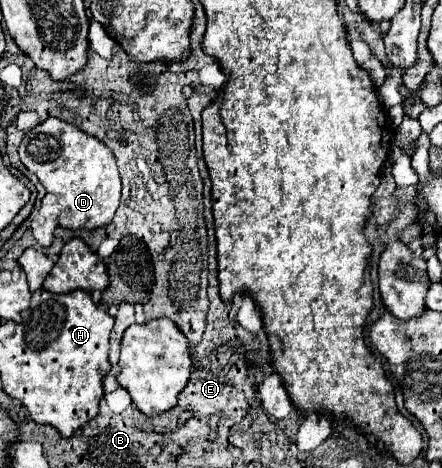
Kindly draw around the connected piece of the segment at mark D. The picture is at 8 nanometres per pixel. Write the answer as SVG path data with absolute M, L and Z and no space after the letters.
M48 118L24 134L18 154L22 164L38 176L46 192L58 196L62 208L60 226L70 230L94 230L112 222L120 204L122 184L116 158L100 140L64 120Z

